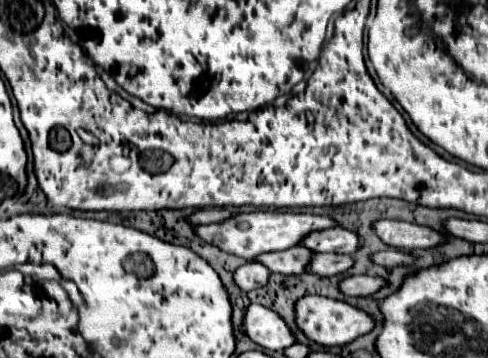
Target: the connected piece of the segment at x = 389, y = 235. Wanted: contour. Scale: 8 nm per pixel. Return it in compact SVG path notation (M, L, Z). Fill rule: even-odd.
M377 220L377 222L373 222L373 230L387 246L395 246L405 252L415 250L415 248L431 248L431 246L443 242L443 234L439 234L427 226L413 224L413 222Z

